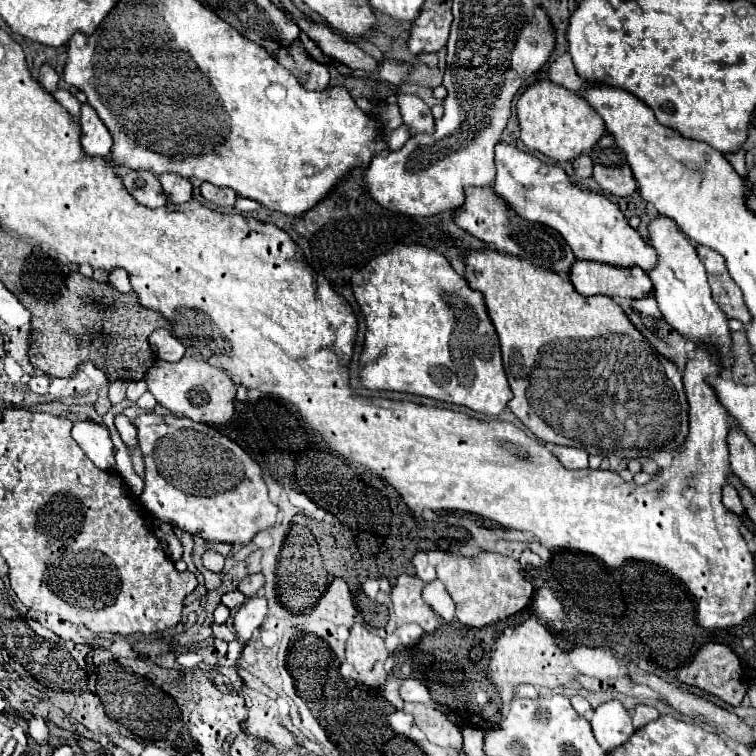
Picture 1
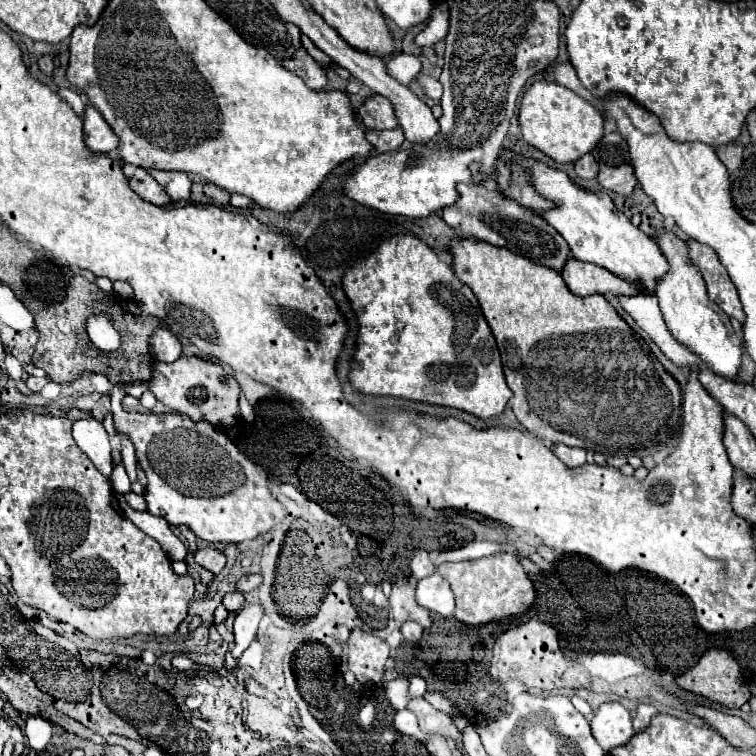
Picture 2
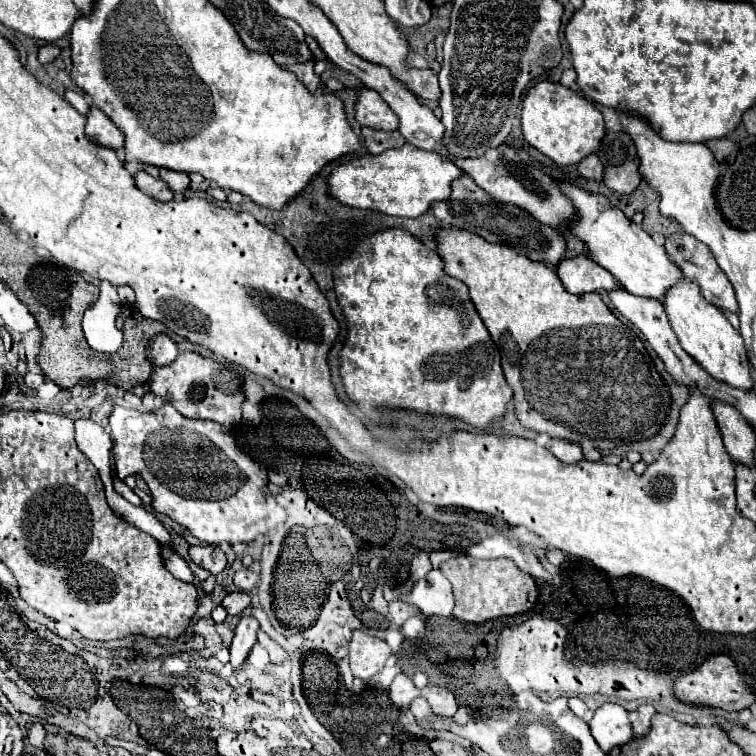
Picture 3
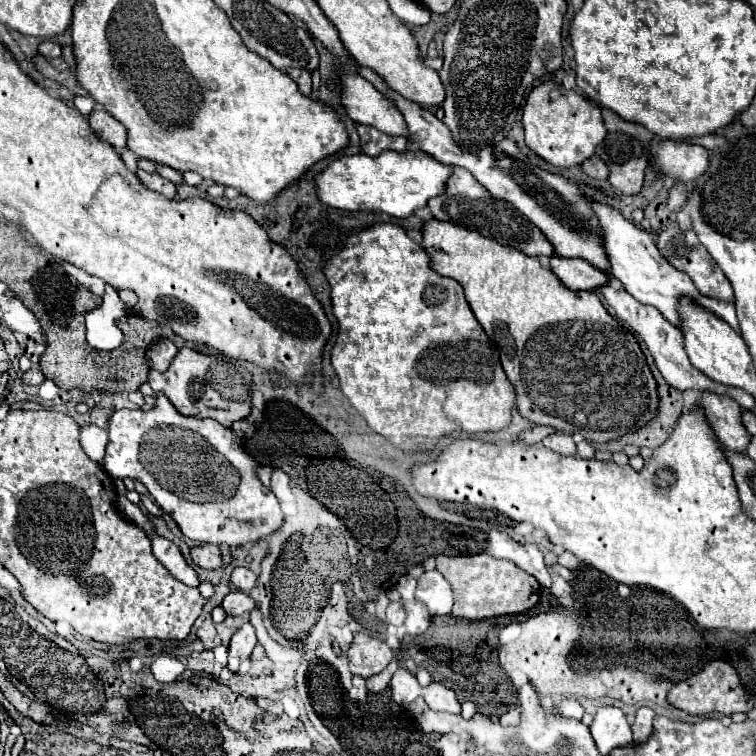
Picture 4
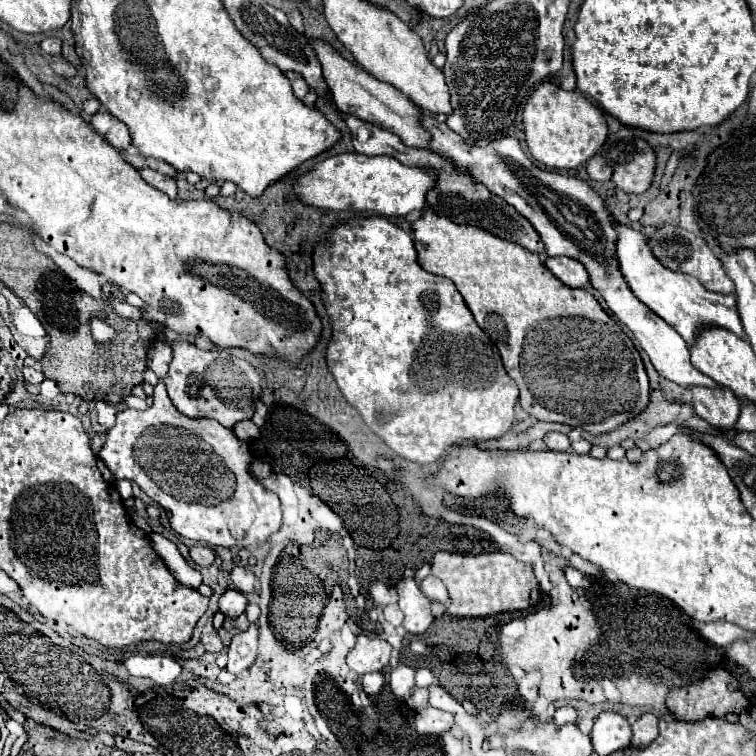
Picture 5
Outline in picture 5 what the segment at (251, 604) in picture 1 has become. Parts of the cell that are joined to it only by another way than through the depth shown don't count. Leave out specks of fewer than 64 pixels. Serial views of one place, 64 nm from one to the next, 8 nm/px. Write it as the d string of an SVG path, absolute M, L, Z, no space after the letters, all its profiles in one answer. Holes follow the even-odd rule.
M250 624L248 630L234 634L232 644L228 646L226 670L230 674L240 674L256 660L256 652L258 652L258 628Z

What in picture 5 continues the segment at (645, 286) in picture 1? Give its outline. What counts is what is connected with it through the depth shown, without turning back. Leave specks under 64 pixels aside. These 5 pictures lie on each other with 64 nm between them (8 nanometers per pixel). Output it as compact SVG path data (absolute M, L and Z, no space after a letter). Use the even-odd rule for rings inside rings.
M564 256L562 258L546 258L546 268L570 288L582 288L582 286L590 284L590 276L578 260L564 258Z

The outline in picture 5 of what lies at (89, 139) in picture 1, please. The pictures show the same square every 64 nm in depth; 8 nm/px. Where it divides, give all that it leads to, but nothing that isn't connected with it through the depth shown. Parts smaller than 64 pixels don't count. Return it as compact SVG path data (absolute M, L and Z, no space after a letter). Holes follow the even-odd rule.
M100 110L90 118L90 124L94 126L94 130L98 130L100 136L104 136L114 148L118 148L120 152L126 150L130 146L130 136L128 136L128 128L124 122L120 122L118 118L114 118L110 112Z

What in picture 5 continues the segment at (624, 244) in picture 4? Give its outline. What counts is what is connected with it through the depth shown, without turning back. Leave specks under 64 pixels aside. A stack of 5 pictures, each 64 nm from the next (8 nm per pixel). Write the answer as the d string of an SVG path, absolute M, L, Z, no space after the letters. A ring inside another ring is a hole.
M614 222L614 230L618 234L616 256L618 256L620 272L622 272L624 280L628 282L632 294L640 302L644 302L650 310L654 310L660 318L664 318L672 328L676 328L678 334L688 344L694 342L700 326L722 326L722 328L734 332L736 336L744 338L744 330L742 330L742 324L740 324L740 318L736 312L734 294L722 296L722 294L708 292L702 288L702 284L696 278L662 266L658 262L658 258L650 252L648 238L642 232L638 232L630 226L624 226L620 222Z

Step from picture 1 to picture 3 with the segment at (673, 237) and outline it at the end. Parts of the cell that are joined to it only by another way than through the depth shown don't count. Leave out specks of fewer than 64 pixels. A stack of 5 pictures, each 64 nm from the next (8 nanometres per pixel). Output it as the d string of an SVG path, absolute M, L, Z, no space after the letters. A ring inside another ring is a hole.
M682 276L682 280L678 280L678 284L674 284L674 288L670 288L670 292L666 292L664 312L670 320L674 334L678 336L682 348L698 364L702 364L716 380L722 380L722 382L742 388L742 390L750 390L754 386L754 380L750 376L750 362L746 356L742 336L732 328L732 324L728 322L724 312L720 308L716 308L714 304L706 302L706 298L702 298L700 294L702 292L700 292L698 284L694 284L694 280L690 280L688 276Z

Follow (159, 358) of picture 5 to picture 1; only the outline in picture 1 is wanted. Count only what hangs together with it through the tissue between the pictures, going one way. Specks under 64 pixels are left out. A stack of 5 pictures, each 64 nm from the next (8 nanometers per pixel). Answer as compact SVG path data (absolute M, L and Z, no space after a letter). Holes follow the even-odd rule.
M160 328L160 330L156 330L156 332L150 334L150 346L152 346L152 350L156 350L158 358L162 358L166 362L178 362L184 356L184 352L186 352L184 344L180 344L164 328Z

